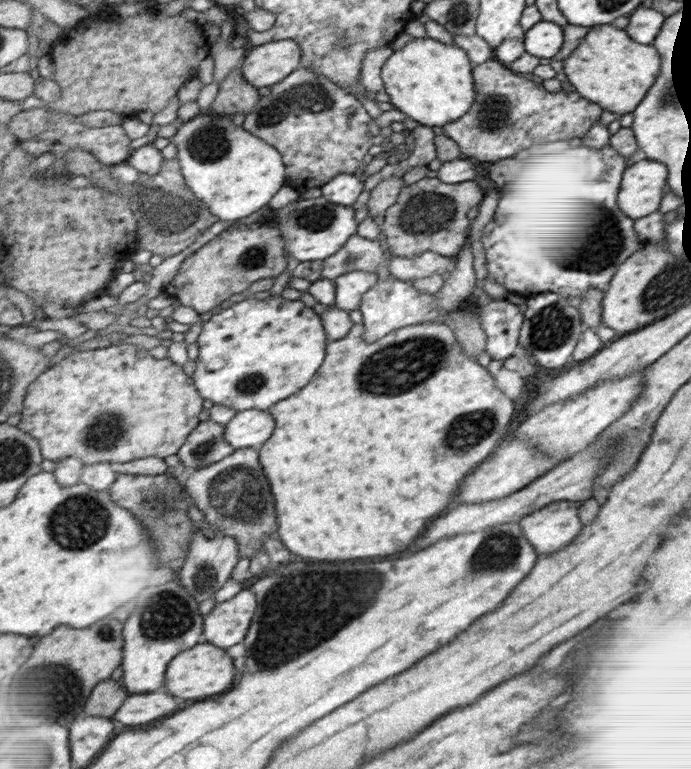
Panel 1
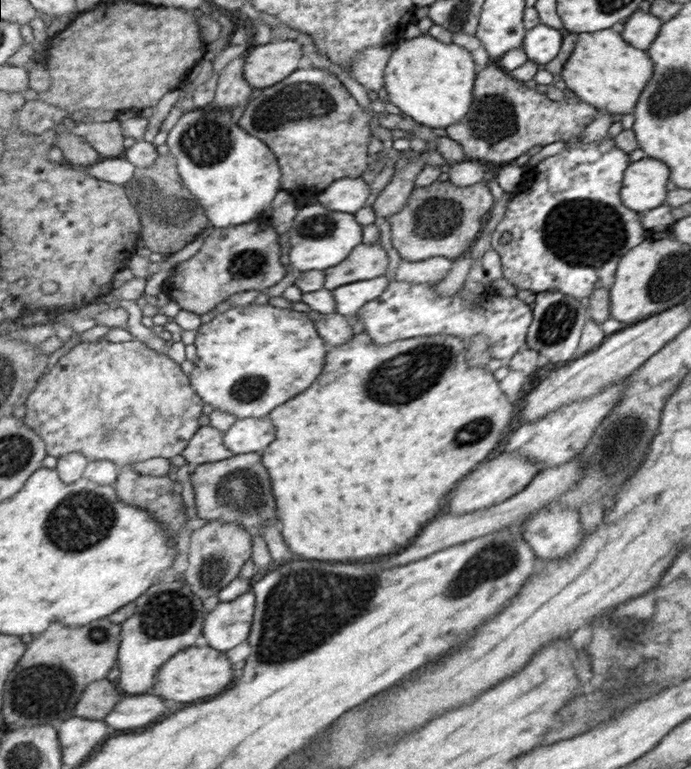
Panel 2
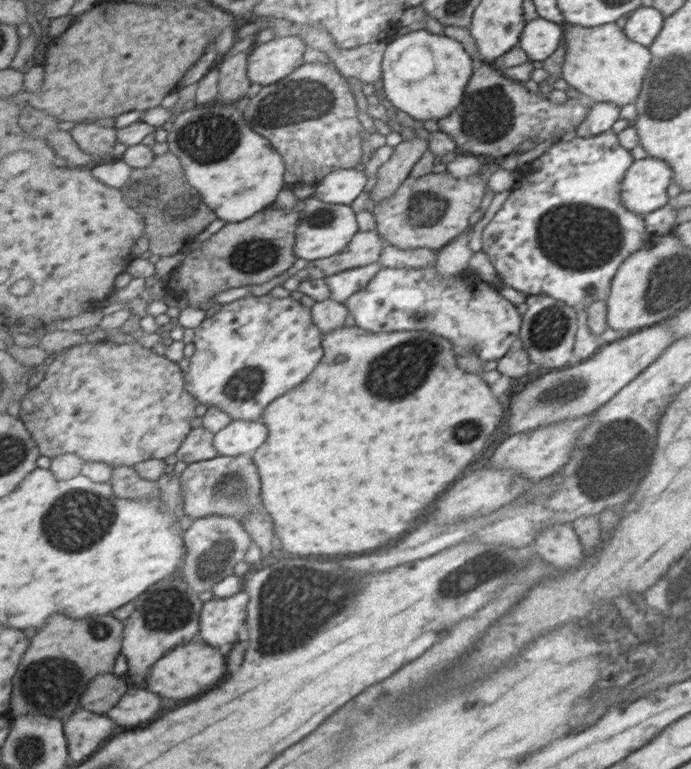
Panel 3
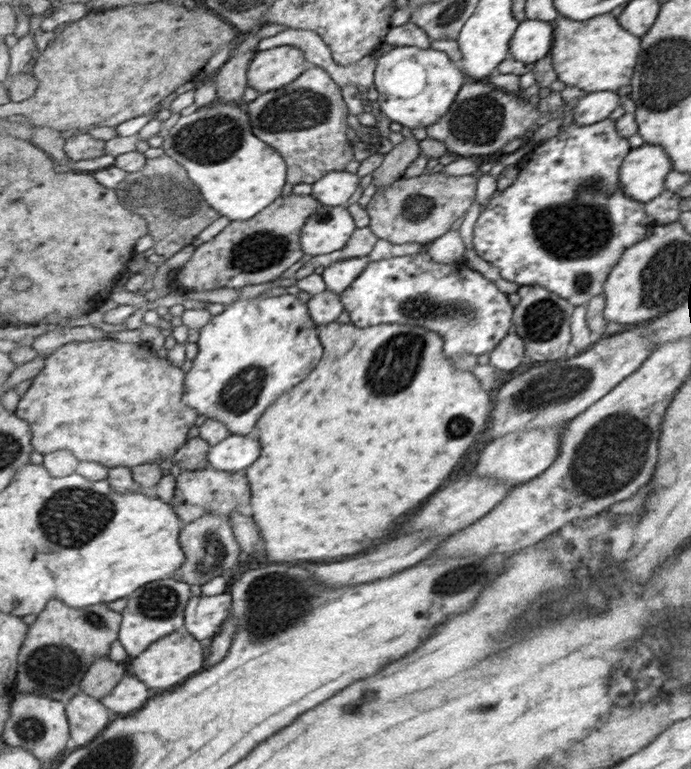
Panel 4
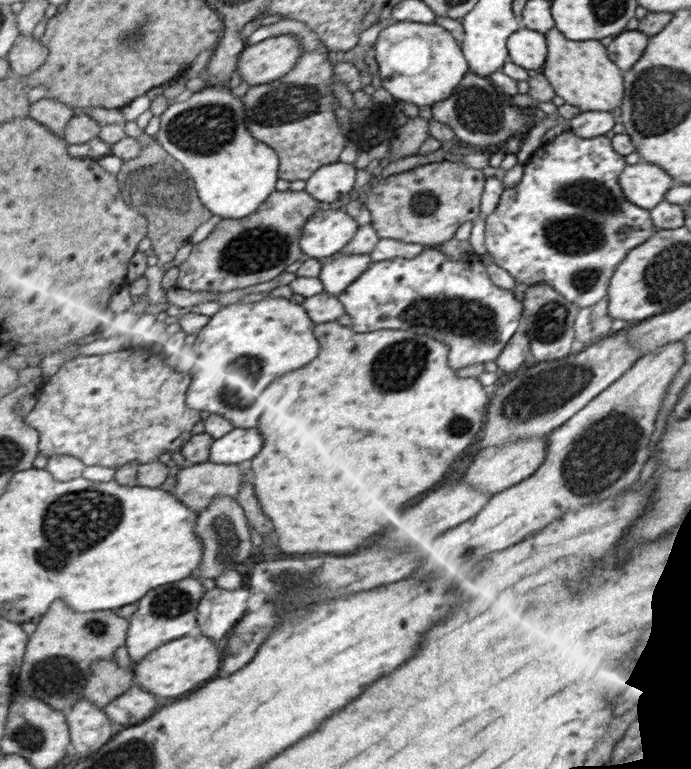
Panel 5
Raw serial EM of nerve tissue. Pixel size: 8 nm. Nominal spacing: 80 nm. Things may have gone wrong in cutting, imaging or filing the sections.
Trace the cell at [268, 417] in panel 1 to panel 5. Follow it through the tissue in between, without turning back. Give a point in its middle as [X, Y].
[244, 444]

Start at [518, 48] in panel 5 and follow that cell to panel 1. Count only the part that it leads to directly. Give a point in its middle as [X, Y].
[546, 39]

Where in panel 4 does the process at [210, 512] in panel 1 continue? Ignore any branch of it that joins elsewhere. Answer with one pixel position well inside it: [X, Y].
[204, 492]

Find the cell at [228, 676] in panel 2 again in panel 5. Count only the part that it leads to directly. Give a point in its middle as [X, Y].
[178, 667]

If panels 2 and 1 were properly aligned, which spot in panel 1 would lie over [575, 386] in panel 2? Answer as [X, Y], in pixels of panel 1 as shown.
[570, 393]

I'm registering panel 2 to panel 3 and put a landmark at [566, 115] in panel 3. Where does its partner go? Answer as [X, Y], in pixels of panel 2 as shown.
[566, 118]

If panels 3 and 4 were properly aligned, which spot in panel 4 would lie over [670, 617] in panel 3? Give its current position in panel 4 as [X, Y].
[671, 618]

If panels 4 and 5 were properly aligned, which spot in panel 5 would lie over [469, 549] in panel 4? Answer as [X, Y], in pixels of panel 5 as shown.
[467, 544]

